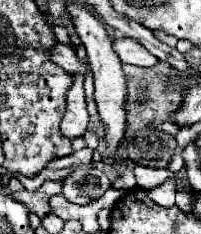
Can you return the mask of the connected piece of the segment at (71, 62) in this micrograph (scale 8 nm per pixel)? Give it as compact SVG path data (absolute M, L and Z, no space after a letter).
M54 44L50 50L48 50L48 54L50 54L50 60L56 64L56 66L60 66L60 68L64 68L68 74L72 74L72 72L76 72L76 70L82 70L82 72L88 72L88 66L84 66L78 58L76 58L76 52L74 52L74 48L70 46L70 44Z

